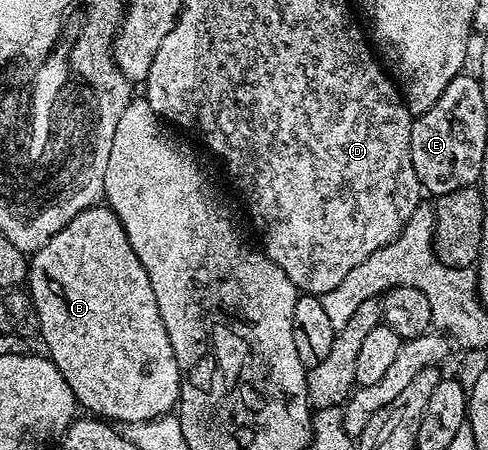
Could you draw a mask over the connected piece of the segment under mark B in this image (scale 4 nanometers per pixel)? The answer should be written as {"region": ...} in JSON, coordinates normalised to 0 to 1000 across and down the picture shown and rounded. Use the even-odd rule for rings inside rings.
{"region":[[[201,453],[162,471],[129,509],[113,516],[113,524],[105,524],[105,533],[96,533],[96,542],[88,542],[88,551],[66,558],[59,573],[55,649],[68,660],[68,673],[76,687],[80,720],[84,722],[80,751],[82,758],[92,758],[92,769],[100,776],[96,780],[100,802],[115,809],[121,827],[129,827],[129,844],[137,844],[152,887],[164,900],[168,893],[182,909],[176,913],[184,922],[205,922],[209,931],[230,933],[234,940],[299,938],[311,929],[330,929],[365,900],[371,880],[371,829],[363,818],[359,782],[350,782],[342,729],[334,729],[334,702],[326,702],[326,676],[318,676],[318,649],[309,640],[309,622],[301,622],[301,604],[293,596],[285,569],[277,569],[277,551],[268,551],[252,498],[242,489],[238,476],[223,464],[221,456]]]}

